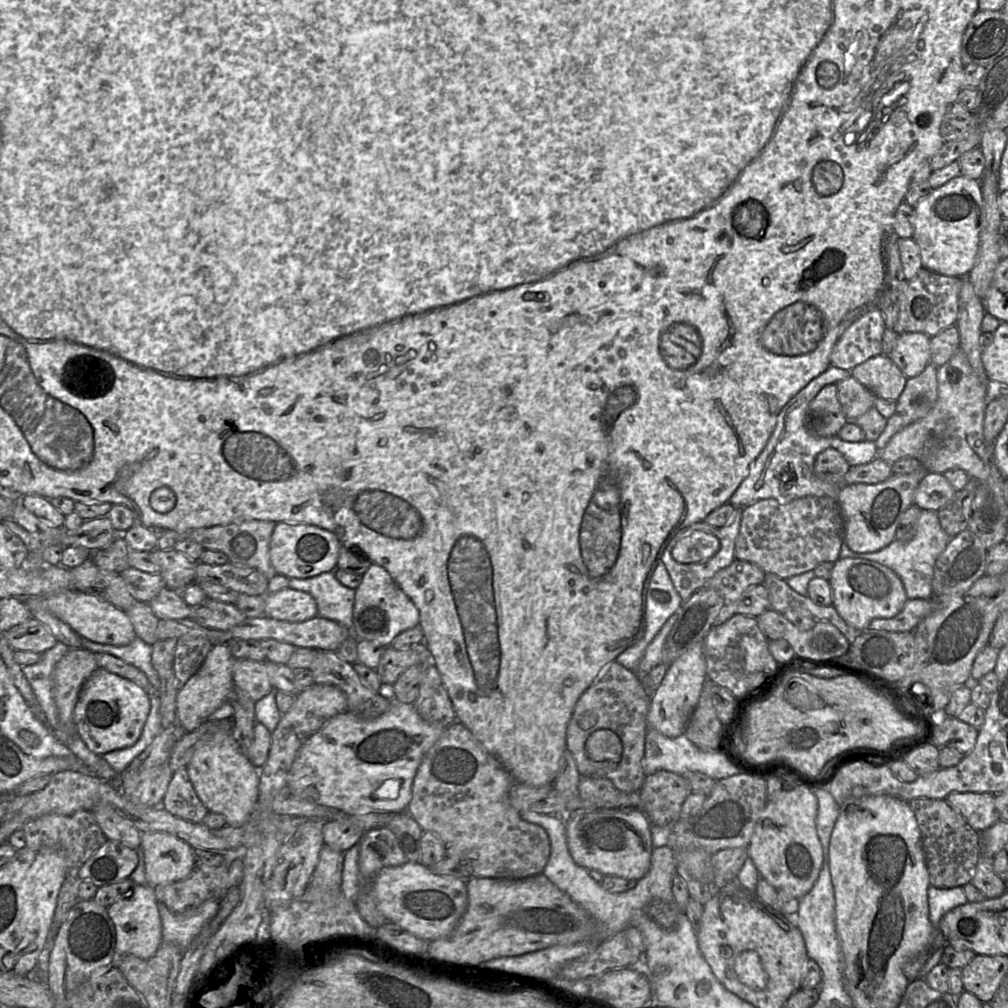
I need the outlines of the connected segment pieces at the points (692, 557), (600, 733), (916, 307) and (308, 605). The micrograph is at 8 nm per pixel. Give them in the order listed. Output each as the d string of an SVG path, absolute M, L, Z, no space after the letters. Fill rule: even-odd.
M694 531L676 544L672 554L680 563L699 563L713 557L719 548L720 541L716 536L703 531Z
M599 729L588 737L585 752L592 761L617 764L621 759L622 742L612 730Z
M921 268L916 276L907 282L906 289L899 295L899 314L895 330L898 334L921 332L934 337L944 329L956 324L959 310L959 294L962 287L962 278L951 277Z
M285 588L265 594L264 615L287 622L302 622L317 616L317 605L307 592Z

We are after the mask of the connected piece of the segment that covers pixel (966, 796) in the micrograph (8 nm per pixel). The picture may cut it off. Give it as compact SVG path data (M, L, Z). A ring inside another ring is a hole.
M952 792L946 800L977 832L992 826L1000 818L993 794L982 792Z

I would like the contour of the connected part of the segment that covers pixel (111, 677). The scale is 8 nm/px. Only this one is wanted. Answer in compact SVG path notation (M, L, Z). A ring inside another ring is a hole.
M98 667L84 683L74 707L76 734L99 755L131 747L142 734L150 708L150 696L141 686Z

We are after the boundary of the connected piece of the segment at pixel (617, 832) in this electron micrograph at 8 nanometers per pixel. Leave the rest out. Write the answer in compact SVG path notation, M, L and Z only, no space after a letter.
M579 809L572 812L566 822L569 852L576 864L586 870L596 870L604 876L640 880L649 871L653 852L651 823L636 809Z

